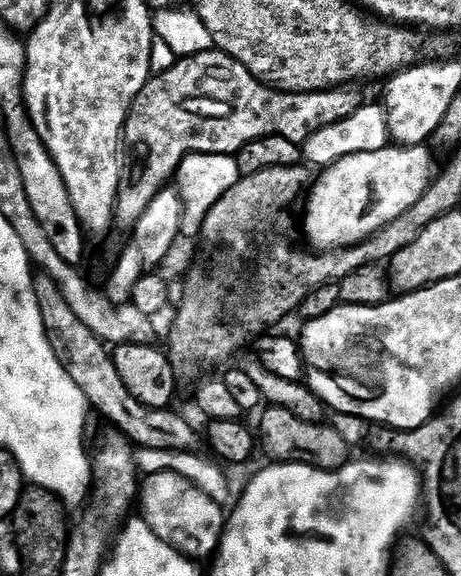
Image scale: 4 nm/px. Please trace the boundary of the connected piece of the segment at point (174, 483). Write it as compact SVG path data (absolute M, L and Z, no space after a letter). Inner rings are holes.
M171 472L148 474L137 493L141 518L161 541L189 559L212 556L227 522L224 510L183 476Z

